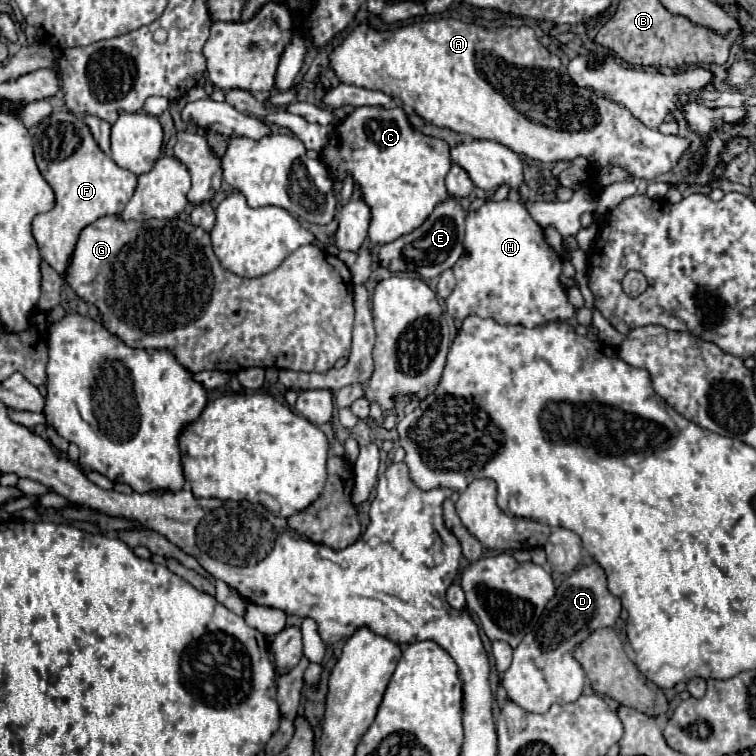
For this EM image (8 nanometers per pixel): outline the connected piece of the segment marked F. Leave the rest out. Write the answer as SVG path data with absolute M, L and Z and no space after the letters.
M64 111L64 113L52 113L50 117L42 119L40 125L36 127L34 135L32 135L32 143L34 143L34 155L36 155L36 163L38 163L38 169L42 173L42 177L50 183L54 195L56 195L56 203L54 207L48 211L48 213L40 213L34 217L32 221L32 233L34 233L34 239L40 247L40 255L60 273L64 275L66 273L66 267L68 267L68 261L70 261L70 255L74 251L74 245L76 245L76 239L80 235L80 231L94 223L98 217L104 217L104 215L118 215L124 205L130 201L134 189L136 189L136 175L118 167L108 155L104 155L96 141L92 139L92 133L90 129L86 127L86 123L82 119L78 119L74 113L70 111Z

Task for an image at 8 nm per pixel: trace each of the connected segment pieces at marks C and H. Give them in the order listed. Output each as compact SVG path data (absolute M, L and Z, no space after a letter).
M402 105L356 107L334 127L320 159L334 179L334 193L340 193L340 169L348 169L360 187L362 199L372 211L368 239L376 245L418 229L436 203L448 197L444 177L452 163L450 147L446 141L414 129Z
M516 199L484 203L480 209L468 213L464 253L460 255L452 271L456 275L456 287L452 295L446 299L446 305L448 313L454 319L464 319L470 313L474 313L484 319L494 319L502 325L540 327L550 321L566 321L576 313L576 309L566 299L566 289L558 281L562 273L560 255L546 243L544 229L530 217L526 207Z

